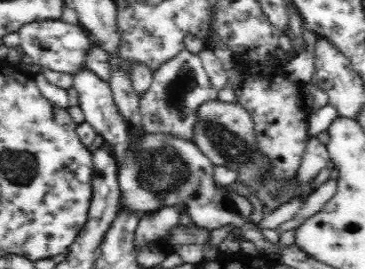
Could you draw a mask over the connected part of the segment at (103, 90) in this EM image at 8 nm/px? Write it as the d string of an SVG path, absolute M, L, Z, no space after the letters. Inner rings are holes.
M81 65L73 74L72 88L77 91L80 108L83 110L87 123L94 130L102 134L105 142L110 144L118 157L119 187L121 187L121 203L124 210L140 212L140 215L155 212L164 206L175 204L189 204L189 215L193 223L200 229L215 230L225 224L243 226L244 240L250 240L259 250L275 253L279 250L277 245L269 245L263 235L255 230L245 228L243 218L237 212L237 206L230 196L225 196L223 189L213 182L213 168L215 166L205 155L197 149L195 143L181 141L174 136L164 134L141 134L132 136L129 125L123 123L121 115L117 113L112 87L109 81L102 80L87 65ZM191 192L201 196L191 200ZM221 194L221 196L219 196Z

